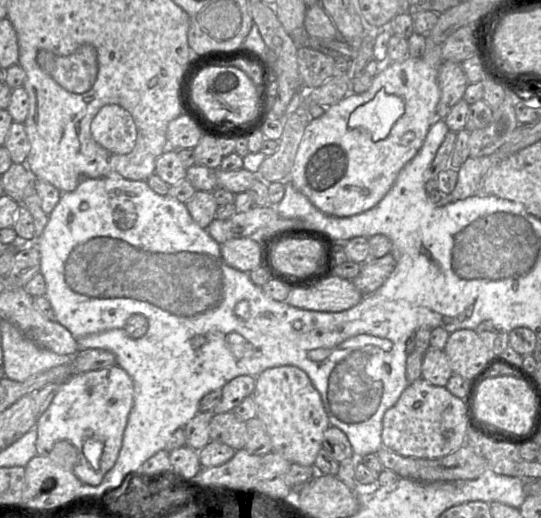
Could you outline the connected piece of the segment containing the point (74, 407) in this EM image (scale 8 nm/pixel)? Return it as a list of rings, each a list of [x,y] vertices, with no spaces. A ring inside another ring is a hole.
[[[118,365],[69,377],[60,384],[53,400],[37,419],[37,455],[46,456],[57,441],[68,441],[77,452],[75,476],[85,484],[100,484],[118,458],[133,397],[132,379]]]

